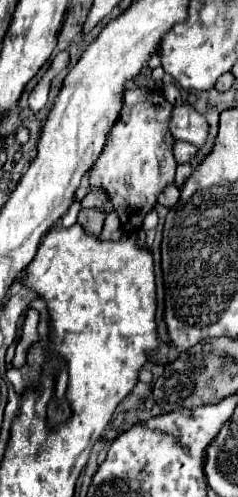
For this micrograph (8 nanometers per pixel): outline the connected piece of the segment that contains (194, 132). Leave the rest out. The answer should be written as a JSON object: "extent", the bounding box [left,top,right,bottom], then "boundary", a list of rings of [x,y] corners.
{"extent":[169,103,209,147],"boundary":[[[189,103],[173,107],[169,131],[175,139],[201,147],[207,139],[207,129],[209,129],[209,125],[207,125],[205,117],[197,109],[193,109]]]}

